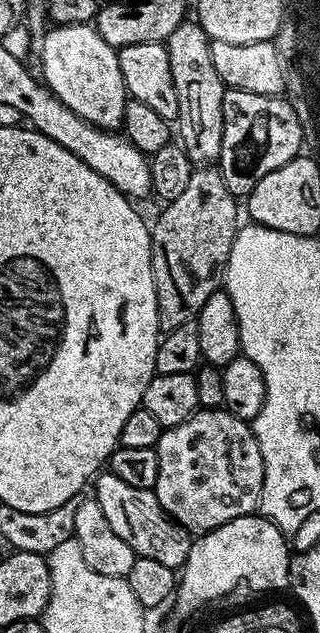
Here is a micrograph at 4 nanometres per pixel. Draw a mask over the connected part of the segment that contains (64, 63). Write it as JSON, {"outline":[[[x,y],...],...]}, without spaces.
{"outline":[[[92,24],[53,25],[51,29],[40,46],[43,85],[58,95],[66,108],[78,112],[82,120],[104,130],[119,131],[130,99],[122,80],[122,68],[118,68],[117,47],[106,44]]]}

